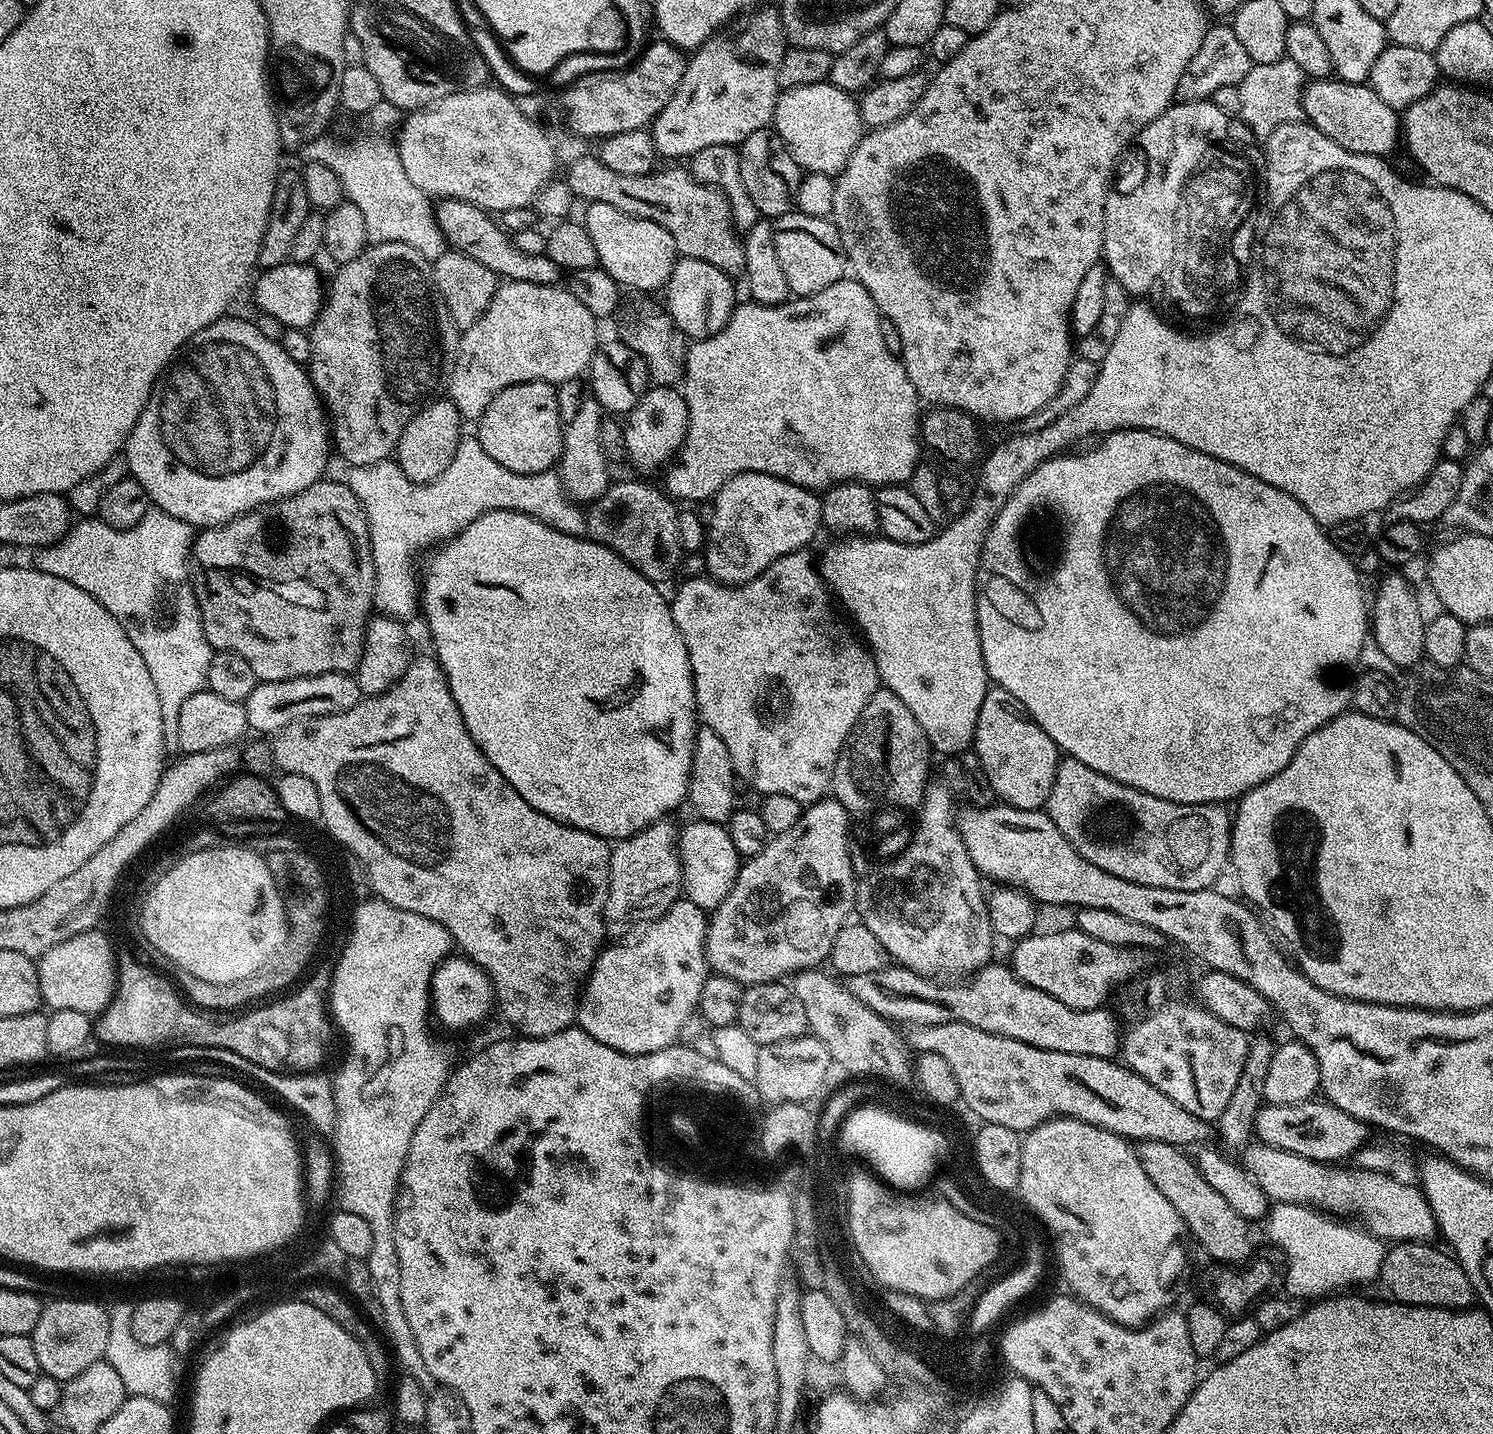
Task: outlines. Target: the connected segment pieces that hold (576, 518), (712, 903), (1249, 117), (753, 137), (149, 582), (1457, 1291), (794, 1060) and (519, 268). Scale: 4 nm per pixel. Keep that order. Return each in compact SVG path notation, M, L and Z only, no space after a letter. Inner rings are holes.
M465 435L461 439L454 462L450 462L443 474L429 484L416 484L406 478L392 458L377 464L363 464L349 473L346 477L348 488L354 490L368 519L376 567L375 607L383 615L401 622L408 622L422 608L422 584L418 579L416 555L451 540L484 512L521 512L562 534L588 536L585 509L568 499L559 471L518 474L506 470L506 466L498 466L498 462L482 450L475 435Z
M699 818L693 819L693 824L688 824L678 836L678 851L680 854L680 865L684 868L683 895L690 902L697 904L705 910L715 910L723 900L730 894L736 879L740 874L742 858L738 850L734 850L734 842L730 842L730 834L724 824L715 824L709 820Z
M1288 55L1278 62L1253 64L1250 74L1240 83L1242 110L1239 119L1253 137L1267 138L1278 126L1304 120L1304 71Z
M771 127L763 128L747 136L738 145L738 151L742 166L742 186L746 186L746 194L750 194L761 217L775 218L793 211L802 169L798 162L794 162L780 135Z
M152 506L138 526L123 530L100 526L93 536L84 536L82 529L73 527L53 546L39 549L34 560L40 572L71 582L102 602L118 618L130 642L138 646L138 654L142 654L142 662L154 678L154 690L158 690L164 750L168 754L180 752L178 714L182 702L190 694L205 691L214 651L204 633L200 596L188 581L193 539L191 524Z
M1432 1242L1393 1243L1380 1267L1379 1283L1384 1283L1385 1290L1389 1292L1387 1295L1397 1304L1453 1310L1473 1307L1474 1293L1466 1270L1462 1270L1455 1256L1434 1245Z
M811 1034L786 1042L761 1044L758 1050L758 1074L754 1081L760 1092L760 1100L768 1100L769 1105L786 1102L802 1104L811 1101L811 1096L823 1086L824 1079L828 1076L828 1067L832 1068L833 1064L826 1041L820 1041Z
M441 199L435 205L434 211L445 241L455 251L482 263L482 266L496 274L497 277L552 287L561 283L560 278L563 278L564 271L553 259L550 259L547 254L528 255L518 250L511 235L483 208L463 203L460 200Z

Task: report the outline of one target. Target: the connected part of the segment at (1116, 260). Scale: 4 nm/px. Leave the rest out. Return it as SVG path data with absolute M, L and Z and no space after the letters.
M1211 100L1173 103L1138 137L1138 145L1148 159L1148 173L1137 188L1129 192L1113 191L1104 207L1103 263L1111 279L1122 282L1129 297L1144 298L1156 283L1168 275L1177 255L1176 214L1181 211L1181 192L1185 177L1200 160L1200 153L1218 134L1225 132L1230 118L1218 110Z

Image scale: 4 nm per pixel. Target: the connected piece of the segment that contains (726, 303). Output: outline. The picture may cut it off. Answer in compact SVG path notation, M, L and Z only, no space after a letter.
M689 256L677 259L666 285L666 311L686 337L692 340L710 338L728 324L737 306L736 288L732 284L735 284L733 277L718 270L718 266L710 266L710 262L698 262L698 258Z

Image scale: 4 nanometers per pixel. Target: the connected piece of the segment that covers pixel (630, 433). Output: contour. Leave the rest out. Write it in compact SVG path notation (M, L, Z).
M654 386L627 413L624 437L628 447L628 460L640 468L663 467L679 452L688 435L689 408L684 395L675 387Z

